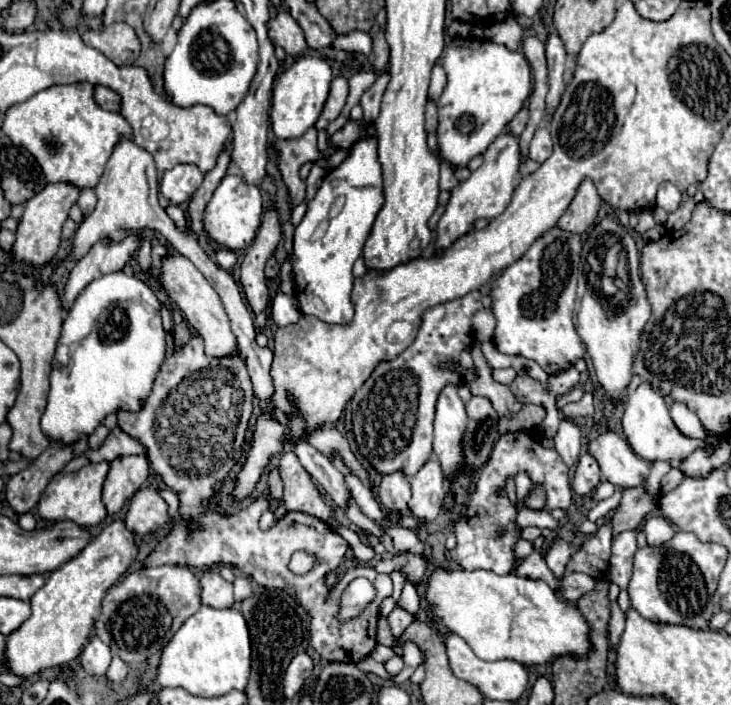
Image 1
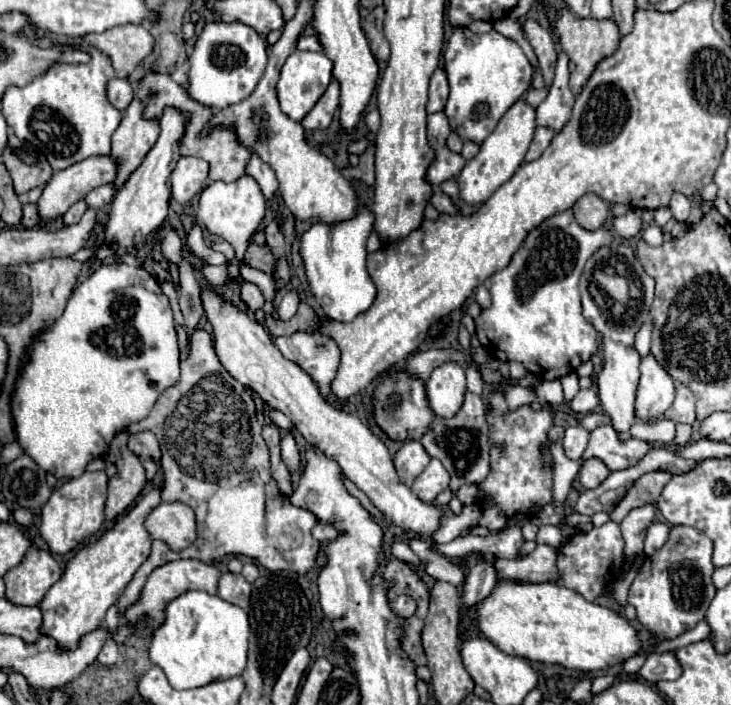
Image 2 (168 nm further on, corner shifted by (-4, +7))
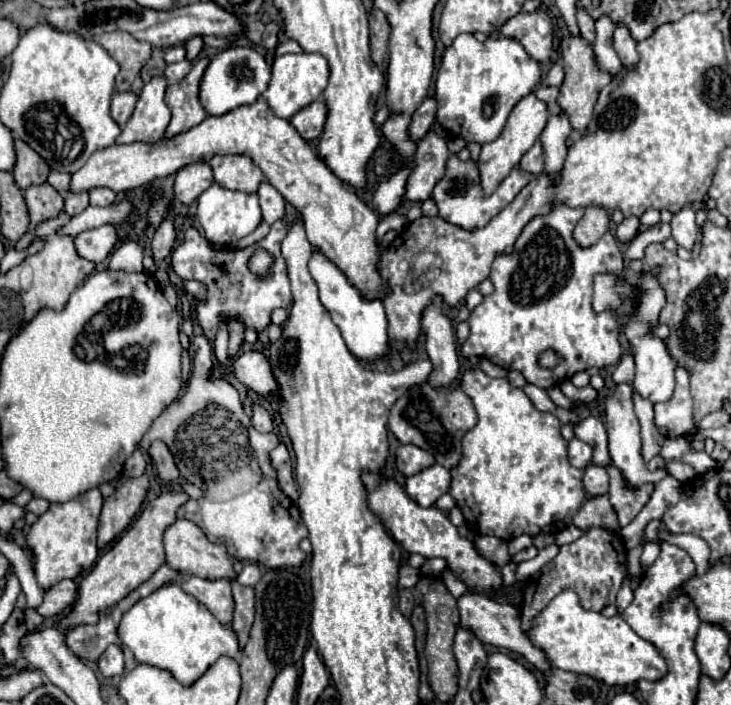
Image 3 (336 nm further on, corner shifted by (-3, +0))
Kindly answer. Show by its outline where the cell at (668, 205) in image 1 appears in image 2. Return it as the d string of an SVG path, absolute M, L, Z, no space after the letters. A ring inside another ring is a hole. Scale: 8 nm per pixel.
M675 192L675 194L671 196L669 208L671 208L673 218L675 218L677 222L685 222L685 220L687 220L687 216L689 216L689 210L691 210L691 202L689 202L689 198L687 198L685 194Z

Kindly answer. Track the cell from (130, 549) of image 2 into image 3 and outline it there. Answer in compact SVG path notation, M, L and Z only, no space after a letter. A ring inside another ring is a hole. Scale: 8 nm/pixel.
M178 491L178 493L162 493L152 503L148 503L142 515L120 535L118 541L112 543L112 547L94 563L94 567L80 581L78 599L74 607L68 611L68 615L60 621L60 625L62 627L74 627L80 623L94 625L94 621L98 621L100 611L112 607L114 603L120 603L138 585L148 581L154 575L154 571L166 563L166 553L162 545L164 531L176 521L176 511L188 499L190 497L184 491Z

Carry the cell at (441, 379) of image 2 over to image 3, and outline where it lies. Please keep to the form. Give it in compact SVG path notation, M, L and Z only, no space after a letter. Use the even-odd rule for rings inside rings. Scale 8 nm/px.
M436 297L422 311L420 329L426 337L426 351L434 365L434 371L428 377L428 381L430 385L446 387L458 377L460 363L456 353L456 335L452 329L452 321L444 313L444 303L440 297Z

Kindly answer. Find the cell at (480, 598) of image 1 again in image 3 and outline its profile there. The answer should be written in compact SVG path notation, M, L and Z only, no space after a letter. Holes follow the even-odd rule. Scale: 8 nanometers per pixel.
M562 591L554 597L550 605L534 619L534 629L530 629L528 637L546 653L546 659L554 667L586 673L606 685L630 685L642 679L660 681L668 673L664 657L650 641L636 635L620 615L604 617L582 609L574 591Z

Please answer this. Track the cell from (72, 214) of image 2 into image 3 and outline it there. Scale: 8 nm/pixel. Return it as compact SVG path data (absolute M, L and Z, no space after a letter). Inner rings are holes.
M68 191L66 193L66 197L64 197L64 211L70 213L70 217L82 213L86 207L88 207L88 193L86 191L82 191L82 193Z

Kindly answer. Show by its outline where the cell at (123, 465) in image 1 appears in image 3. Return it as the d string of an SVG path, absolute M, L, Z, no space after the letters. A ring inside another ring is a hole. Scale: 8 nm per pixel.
M142 475L138 479L126 479L116 489L116 493L110 499L106 499L98 525L98 549L104 549L130 525L130 521L142 507L146 491L148 477Z

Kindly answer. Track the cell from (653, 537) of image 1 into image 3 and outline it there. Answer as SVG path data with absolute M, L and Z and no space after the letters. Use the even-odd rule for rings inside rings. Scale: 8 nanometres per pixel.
M646 541L644 551L642 551L642 557L640 557L642 567L644 567L644 569L648 569L648 567L656 561L658 553L660 553L660 545L658 545L658 543L654 543L654 541Z

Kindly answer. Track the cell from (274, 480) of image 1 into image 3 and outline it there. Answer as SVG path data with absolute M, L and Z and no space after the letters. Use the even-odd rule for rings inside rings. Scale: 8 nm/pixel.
M260 403L252 405L252 417L250 419L252 419L252 427L256 431L262 431L262 433L272 431L272 417Z

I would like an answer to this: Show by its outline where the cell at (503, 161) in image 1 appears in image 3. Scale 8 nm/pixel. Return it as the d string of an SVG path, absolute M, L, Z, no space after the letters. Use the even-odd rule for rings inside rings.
M536 93L526 95L522 101L518 101L518 105L512 109L504 131L500 133L500 137L492 143L482 145L482 153L480 153L480 179L482 179L482 189L484 195L490 195L496 191L496 187L508 177L508 173L512 171L512 167L520 161L520 157L536 143L536 139L540 137L542 129L546 127L550 113L548 113L548 105L544 101L540 101L536 97Z

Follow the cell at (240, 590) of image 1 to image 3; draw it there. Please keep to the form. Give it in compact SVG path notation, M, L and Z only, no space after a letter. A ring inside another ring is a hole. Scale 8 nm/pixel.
M246 563L246 565L244 565L244 571L238 575L238 581L240 581L242 585L254 587L254 585L260 581L260 577L262 577L262 573L260 573L258 565L256 565L256 563Z

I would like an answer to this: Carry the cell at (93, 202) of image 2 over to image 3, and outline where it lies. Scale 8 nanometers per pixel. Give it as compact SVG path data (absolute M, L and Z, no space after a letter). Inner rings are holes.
M96 187L90 191L90 205L106 207L106 205L112 205L114 201L116 201L116 193L108 187Z

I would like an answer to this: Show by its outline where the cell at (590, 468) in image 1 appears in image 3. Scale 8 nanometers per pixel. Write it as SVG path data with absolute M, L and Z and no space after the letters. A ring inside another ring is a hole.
M588 465L584 469L584 489L592 495L606 495L608 493L608 473L600 465Z

